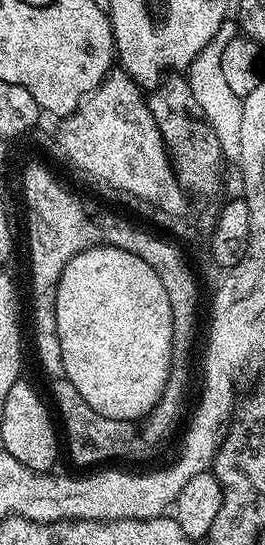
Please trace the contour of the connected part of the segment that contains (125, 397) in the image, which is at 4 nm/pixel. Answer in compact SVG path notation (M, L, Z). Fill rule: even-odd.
M100 244L98 248L77 254L67 263L55 299L57 334L61 342L63 376L77 386L77 394L81 394L97 414L105 414L105 418L139 420L153 410L171 373L173 310L169 310L169 294L165 294L157 270L153 270L138 251L119 247Z

